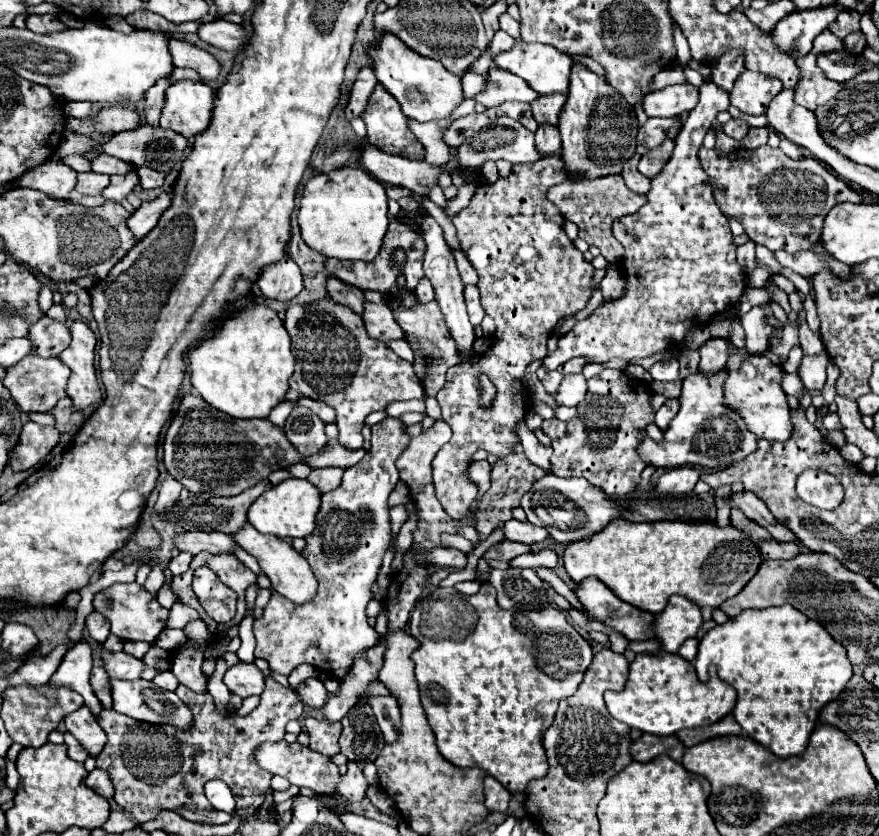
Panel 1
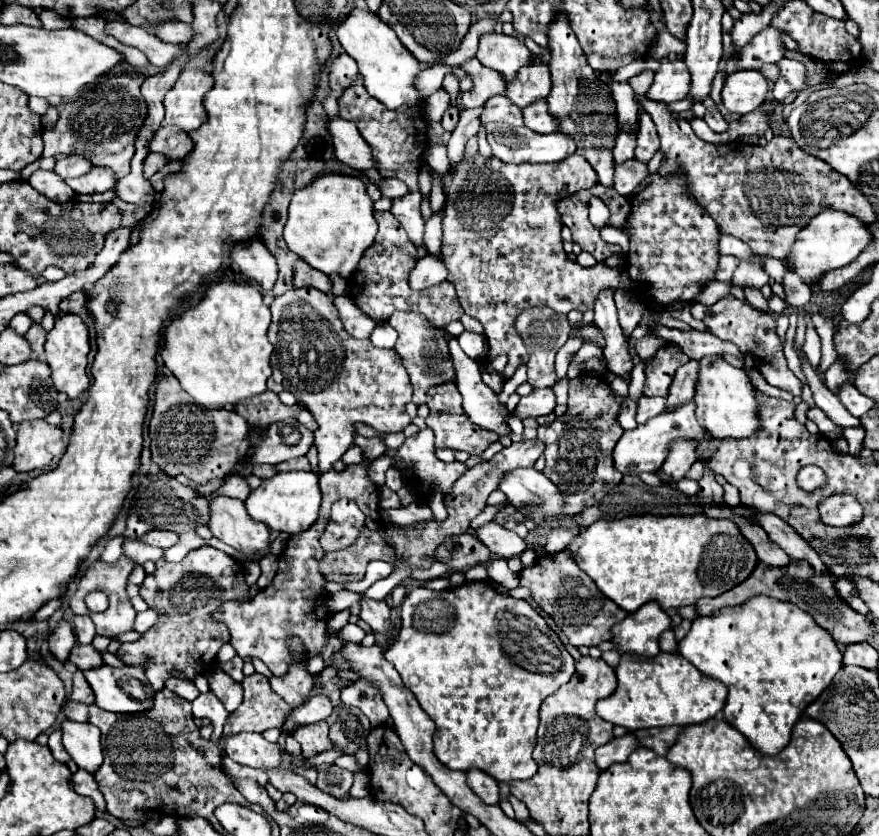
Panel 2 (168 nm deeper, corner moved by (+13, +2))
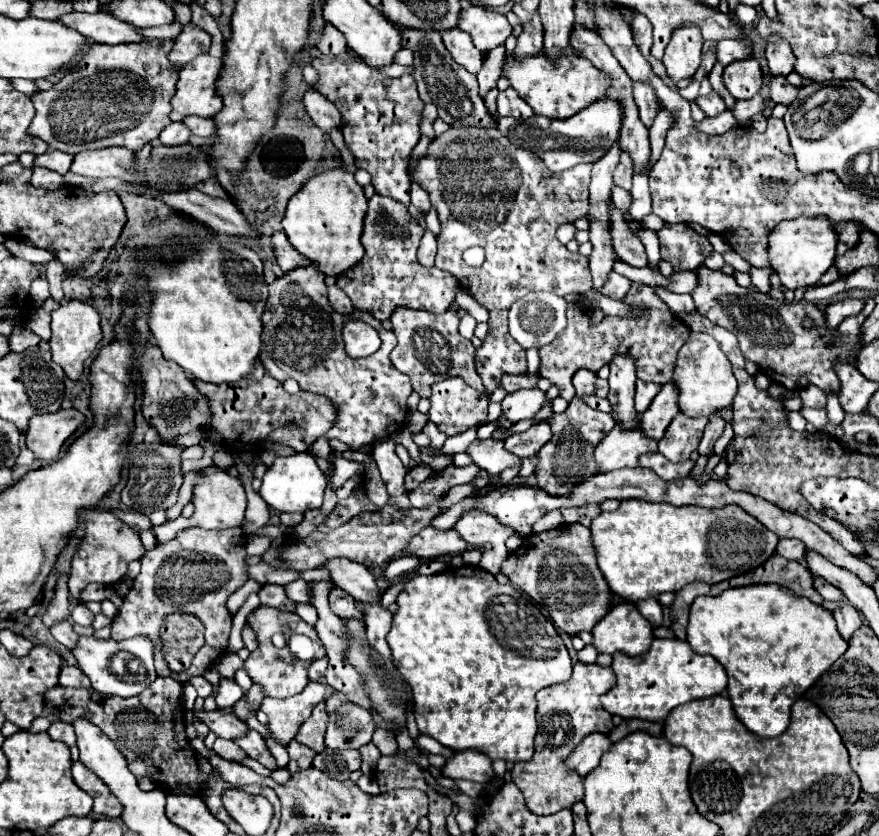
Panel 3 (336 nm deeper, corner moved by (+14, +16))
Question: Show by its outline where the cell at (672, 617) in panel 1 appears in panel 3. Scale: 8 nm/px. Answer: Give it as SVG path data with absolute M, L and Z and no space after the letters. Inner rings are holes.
M630 602L616 604L616 608L612 608L600 624L596 624L592 634L592 644L598 652L624 652L628 656L644 654L654 640L652 624L644 620L636 604Z

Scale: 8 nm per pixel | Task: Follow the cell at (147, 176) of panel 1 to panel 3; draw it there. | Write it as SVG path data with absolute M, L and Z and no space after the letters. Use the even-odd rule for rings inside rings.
M172 122L164 132L160 132L160 144L162 146L180 146L186 144L190 138L190 130L182 122Z

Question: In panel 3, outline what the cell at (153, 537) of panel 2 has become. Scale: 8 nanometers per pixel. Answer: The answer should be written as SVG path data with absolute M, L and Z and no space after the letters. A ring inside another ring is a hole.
M114 510L116 516L120 516L132 530L136 532L142 532L142 530L150 530L152 528L152 522L148 516L140 514L140 512L122 512L122 510Z

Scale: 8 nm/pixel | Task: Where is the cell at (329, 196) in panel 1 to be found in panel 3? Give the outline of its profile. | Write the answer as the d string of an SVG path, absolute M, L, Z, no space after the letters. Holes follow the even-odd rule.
M332 168L314 174L300 192L290 198L282 226L290 244L302 256L316 262L324 274L340 276L364 256L360 234L366 210L368 200L364 188L354 180L354 174L342 168Z

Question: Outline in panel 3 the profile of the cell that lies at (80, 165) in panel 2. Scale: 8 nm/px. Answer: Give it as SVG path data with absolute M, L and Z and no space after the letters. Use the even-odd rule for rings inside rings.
M46 152L46 154L40 154L34 162L34 166L44 166L44 168L50 168L54 172L60 172L60 174L66 174L70 170L70 164L72 164L74 156L66 154L66 152Z

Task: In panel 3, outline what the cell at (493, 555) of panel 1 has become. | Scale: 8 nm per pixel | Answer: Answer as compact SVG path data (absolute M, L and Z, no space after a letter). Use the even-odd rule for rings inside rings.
M428 526L412 538L408 552L416 558L440 558L440 556L458 556L470 548L472 546L464 544L464 540L456 536L454 528L438 530L434 526Z

